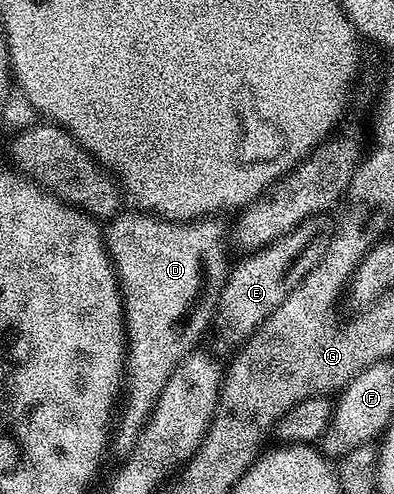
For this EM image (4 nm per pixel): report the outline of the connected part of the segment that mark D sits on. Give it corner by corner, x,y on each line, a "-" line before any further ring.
140,209
122,210
104,228
105,248
113,262
113,272
117,274
117,284
121,290
121,306
125,312
125,373
123,376
123,402
115,419
115,430
111,443
121,453
133,450
142,429
149,421
153,407
167,385
167,377
198,346
197,343
210,330
217,310
217,299
225,276
231,270
231,263
225,258
231,252
231,231
221,217
195,219
188,223
175,223
172,219
160,219

